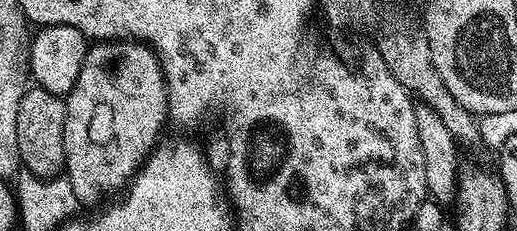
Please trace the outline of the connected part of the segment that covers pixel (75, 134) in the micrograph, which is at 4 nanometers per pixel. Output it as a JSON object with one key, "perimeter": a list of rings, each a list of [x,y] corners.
{"perimeter":[[[129,39],[99,41],[88,46],[85,65],[77,85],[65,96],[65,177],[73,185],[80,205],[95,203],[106,195],[122,192],[135,178],[135,172],[147,162],[148,155],[160,142],[159,130],[168,122],[167,82],[163,80],[163,64],[146,43]]]}

